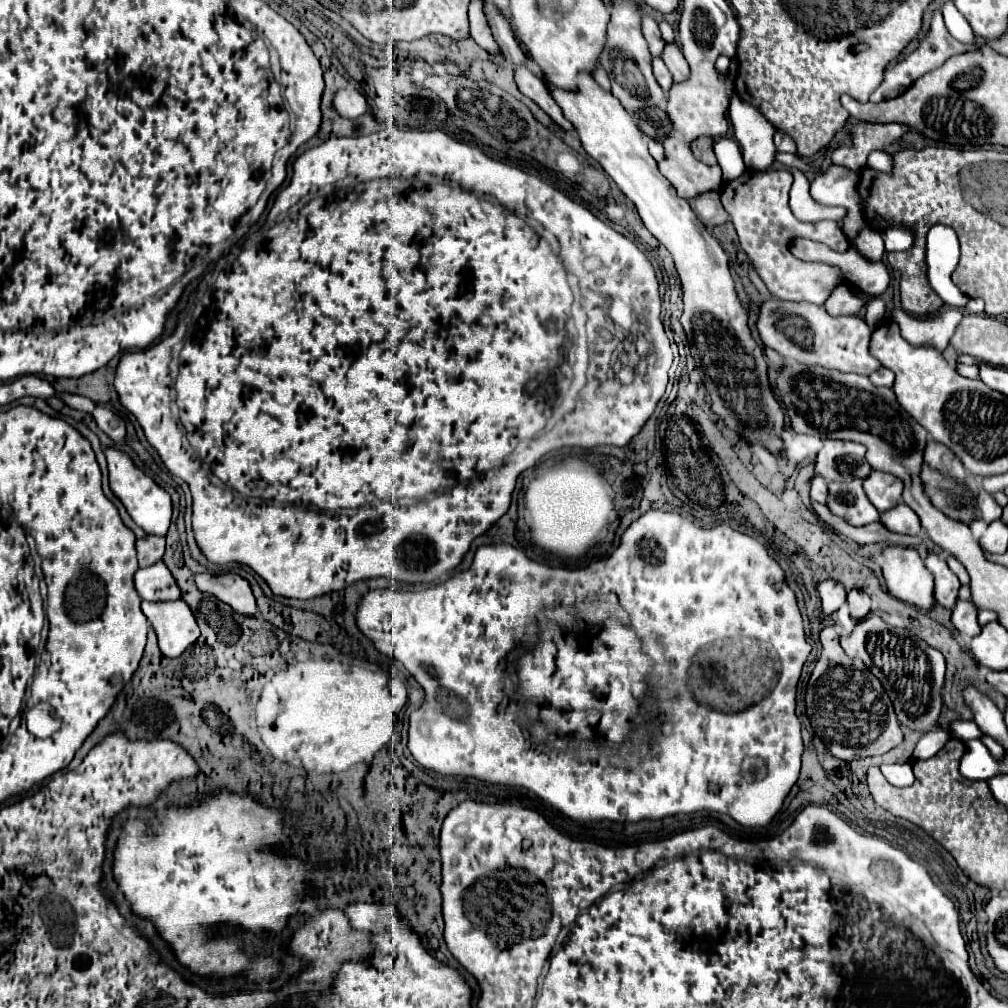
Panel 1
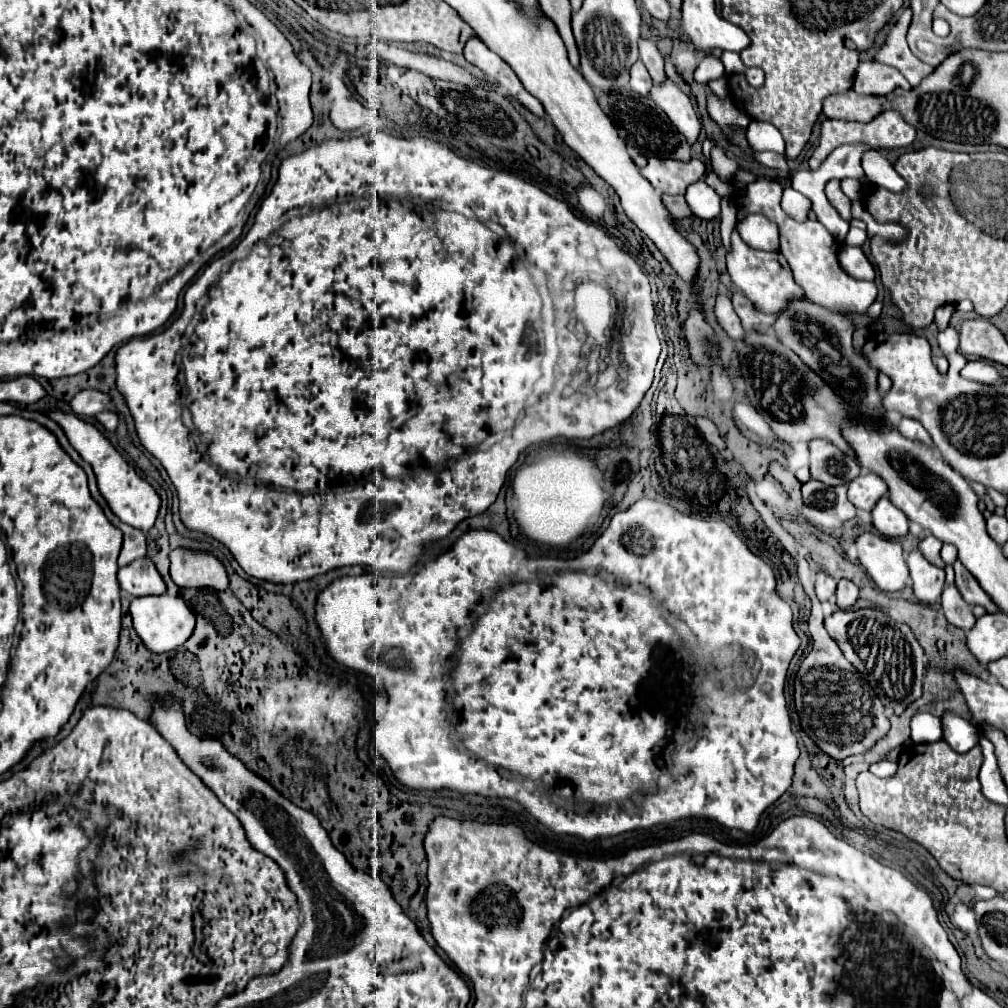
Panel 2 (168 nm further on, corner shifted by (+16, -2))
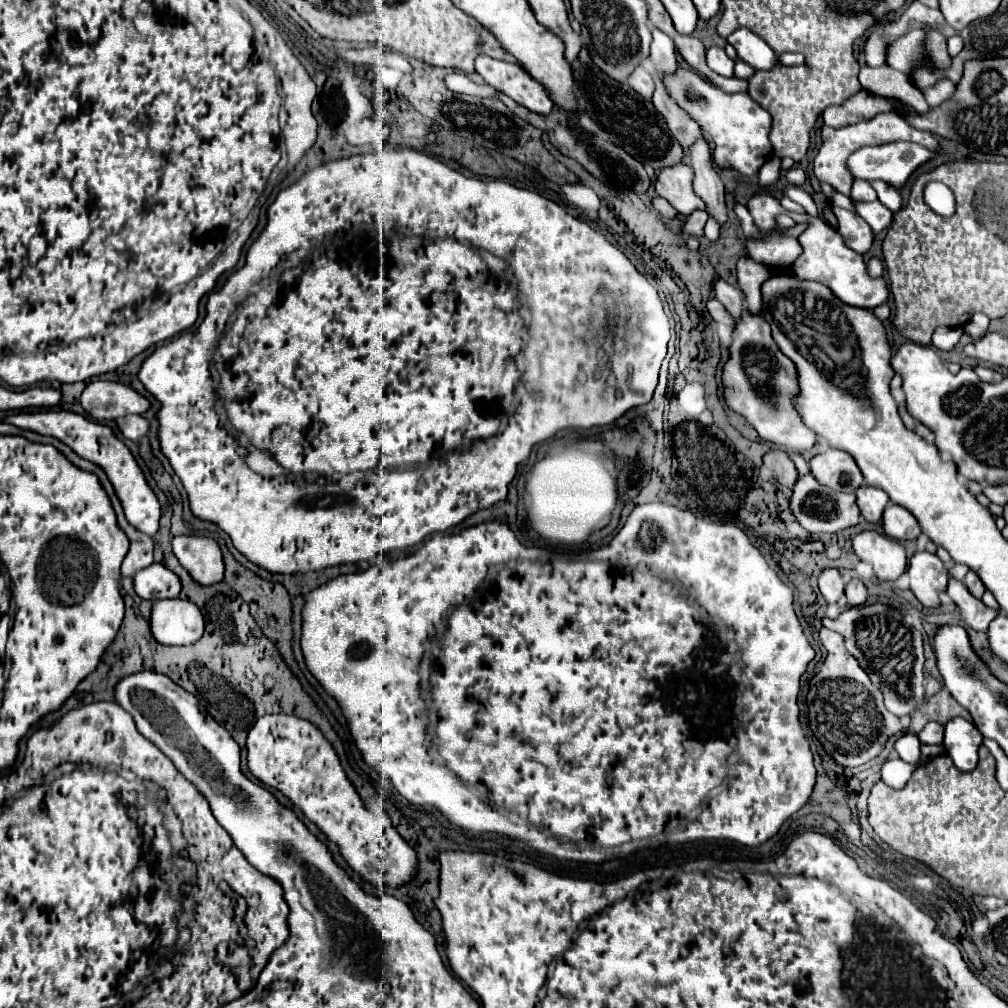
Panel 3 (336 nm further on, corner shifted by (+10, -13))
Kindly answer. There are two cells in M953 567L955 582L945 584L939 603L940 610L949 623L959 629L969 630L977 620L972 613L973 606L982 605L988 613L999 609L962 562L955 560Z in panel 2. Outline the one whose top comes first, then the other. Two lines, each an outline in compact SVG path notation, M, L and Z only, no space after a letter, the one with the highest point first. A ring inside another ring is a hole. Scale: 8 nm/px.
M955 560L953 563L955 572L955 584L962 595L962 598L970 604L970 606L982 605L986 612L994 613L999 611L996 604L990 597L987 597L984 589L980 587L976 578L966 569L966 566Z
M955 582L945 584L940 598L940 610L944 612L947 621L959 629L969 630L976 624L977 618L970 606L958 591Z

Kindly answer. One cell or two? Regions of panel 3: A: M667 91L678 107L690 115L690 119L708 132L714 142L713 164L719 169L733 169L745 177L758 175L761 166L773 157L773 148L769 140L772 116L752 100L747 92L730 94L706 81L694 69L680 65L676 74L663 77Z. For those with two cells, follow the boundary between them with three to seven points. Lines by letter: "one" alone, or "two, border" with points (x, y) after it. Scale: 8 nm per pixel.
A: one

